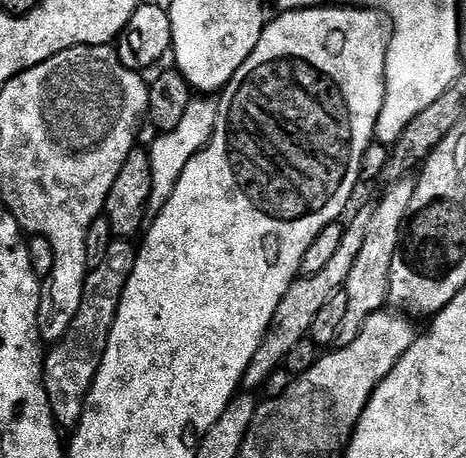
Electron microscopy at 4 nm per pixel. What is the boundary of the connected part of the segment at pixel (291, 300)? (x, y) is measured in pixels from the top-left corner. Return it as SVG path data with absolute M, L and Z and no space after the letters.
M367 207L361 209L353 217L353 222L345 225L343 243L339 243L335 255L322 267L315 271L315 275L301 275L293 282L293 286L283 295L279 307L275 307L275 315L269 324L269 330L263 335L263 343L259 343L259 351L255 351L255 359L247 363L247 371L241 380L242 386L249 391L257 391L264 386L266 379L282 368L285 364L285 357L295 348L295 343L306 340L311 331L311 323L315 315L331 299L331 295L342 292L347 283L347 275L351 275L351 267L355 267L355 258L363 247L363 239L367 237L367 223L371 223L373 209Z

